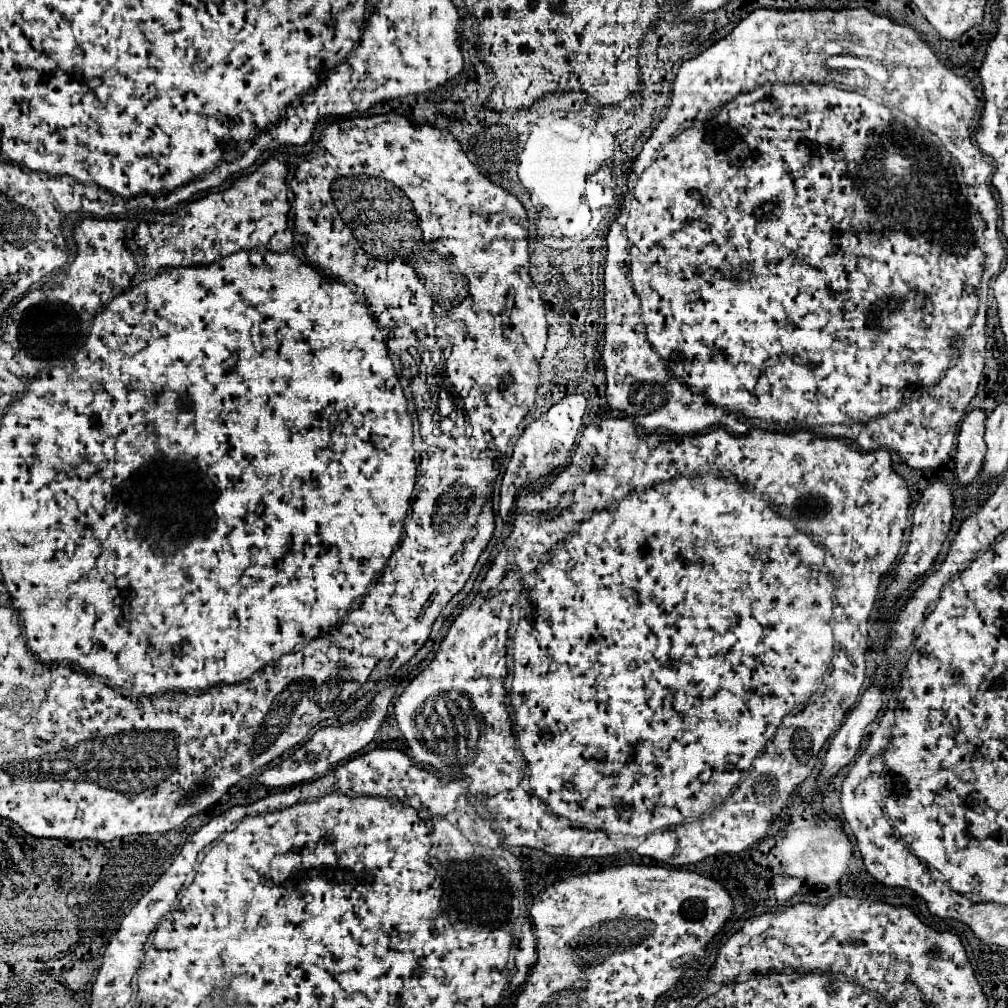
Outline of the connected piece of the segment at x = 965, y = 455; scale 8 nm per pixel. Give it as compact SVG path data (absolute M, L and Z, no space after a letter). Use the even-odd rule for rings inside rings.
M970 411L960 427L958 435L958 447L956 447L956 457L954 457L954 473L956 473L956 485L966 487L970 485L980 467L982 467L982 457L984 457L984 421L986 413L984 411Z

